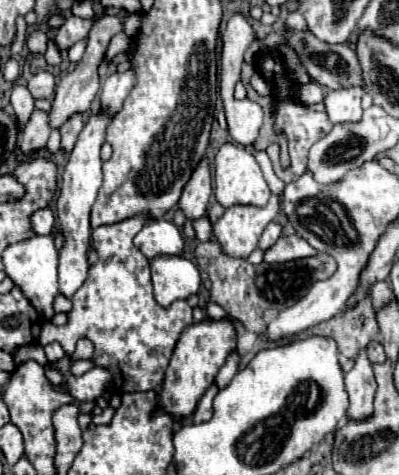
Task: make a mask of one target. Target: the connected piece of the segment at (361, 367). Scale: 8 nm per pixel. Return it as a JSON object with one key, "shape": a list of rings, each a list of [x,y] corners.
{"shape":[[[361,349],[355,357],[355,365],[345,373],[345,389],[349,393],[349,419],[367,419],[373,413],[373,395],[377,389],[367,351]]]}

